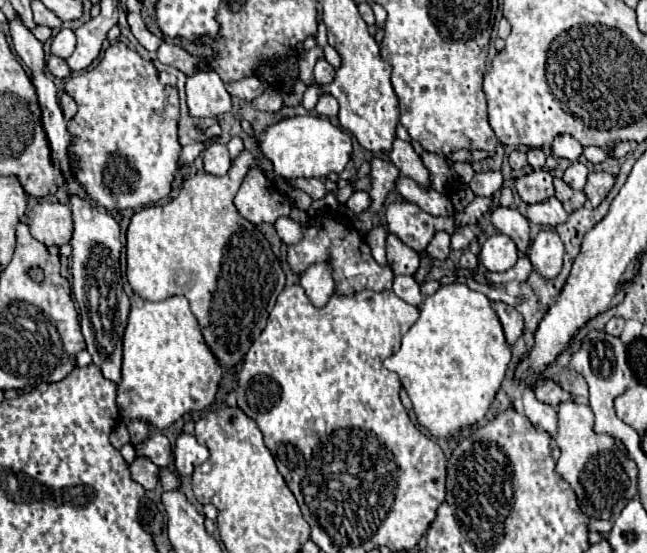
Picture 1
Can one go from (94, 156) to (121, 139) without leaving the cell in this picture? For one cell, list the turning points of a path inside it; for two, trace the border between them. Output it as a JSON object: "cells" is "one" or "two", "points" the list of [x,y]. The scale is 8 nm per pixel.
{"cells":"one","points":[[98,144]]}

